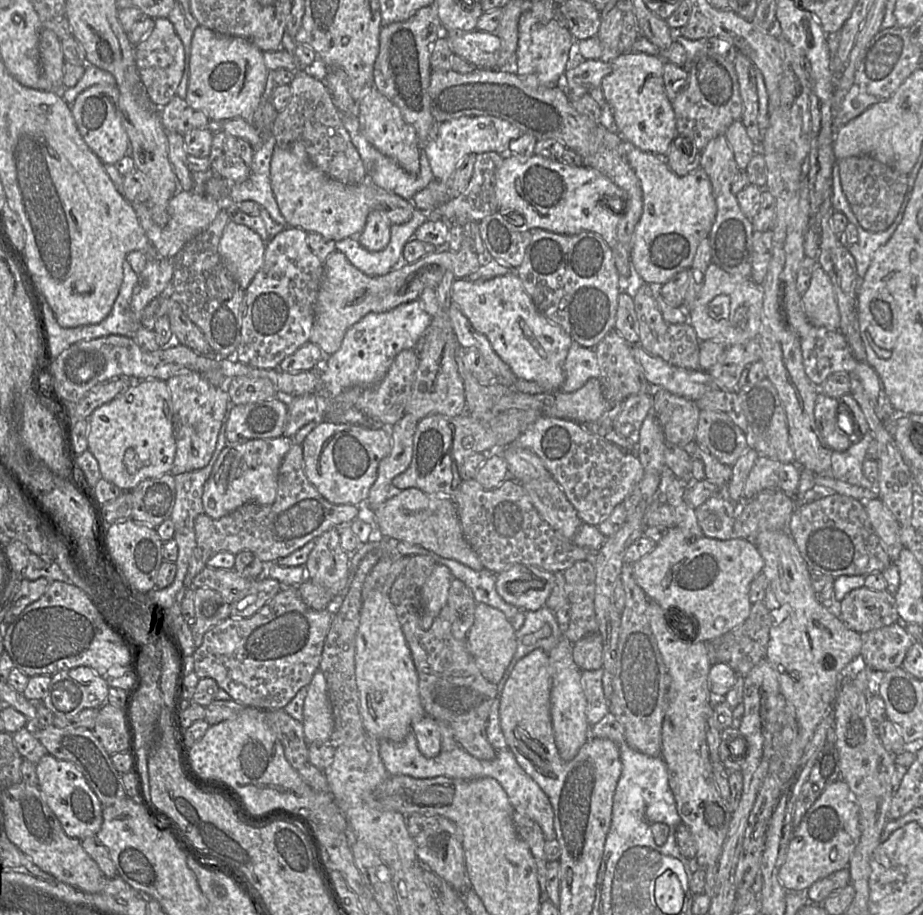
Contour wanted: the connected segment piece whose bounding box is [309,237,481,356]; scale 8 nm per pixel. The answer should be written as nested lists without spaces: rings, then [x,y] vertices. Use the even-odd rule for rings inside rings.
[[[467,237],[458,251],[450,251],[440,248],[436,252],[428,254],[414,263],[401,263],[397,268],[382,276],[367,276],[353,266],[346,256],[339,251],[331,253],[323,263],[323,275],[315,302],[314,323],[309,341],[318,345],[325,356],[330,356],[341,347],[346,331],[370,312],[385,312],[400,304],[411,302],[419,298],[426,287],[436,288],[443,275],[450,271],[456,279],[467,278],[481,266],[478,254],[474,250],[473,239]]]

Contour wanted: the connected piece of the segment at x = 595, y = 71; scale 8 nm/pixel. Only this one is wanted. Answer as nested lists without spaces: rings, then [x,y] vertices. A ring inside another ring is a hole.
[[[600,59],[575,61],[565,72],[566,93],[583,95],[601,86],[602,79],[612,71],[611,62]]]

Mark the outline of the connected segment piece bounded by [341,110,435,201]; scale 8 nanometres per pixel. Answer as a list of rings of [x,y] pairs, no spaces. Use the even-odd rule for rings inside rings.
[[[356,110],[355,113],[341,112],[341,119],[350,136],[352,144],[359,153],[368,179],[370,179],[370,181],[372,181],[375,185],[390,193],[394,193],[402,198],[405,198],[406,200],[411,201],[417,192],[424,189],[433,179],[435,179],[423,149],[420,149],[420,171],[418,174],[412,175],[401,168],[393,159],[378,151],[366,140],[360,131]]]

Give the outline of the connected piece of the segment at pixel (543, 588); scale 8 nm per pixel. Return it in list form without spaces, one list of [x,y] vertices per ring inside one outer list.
[[[514,564],[496,575],[501,598],[524,611],[536,611],[546,604],[554,573],[533,565]]]

